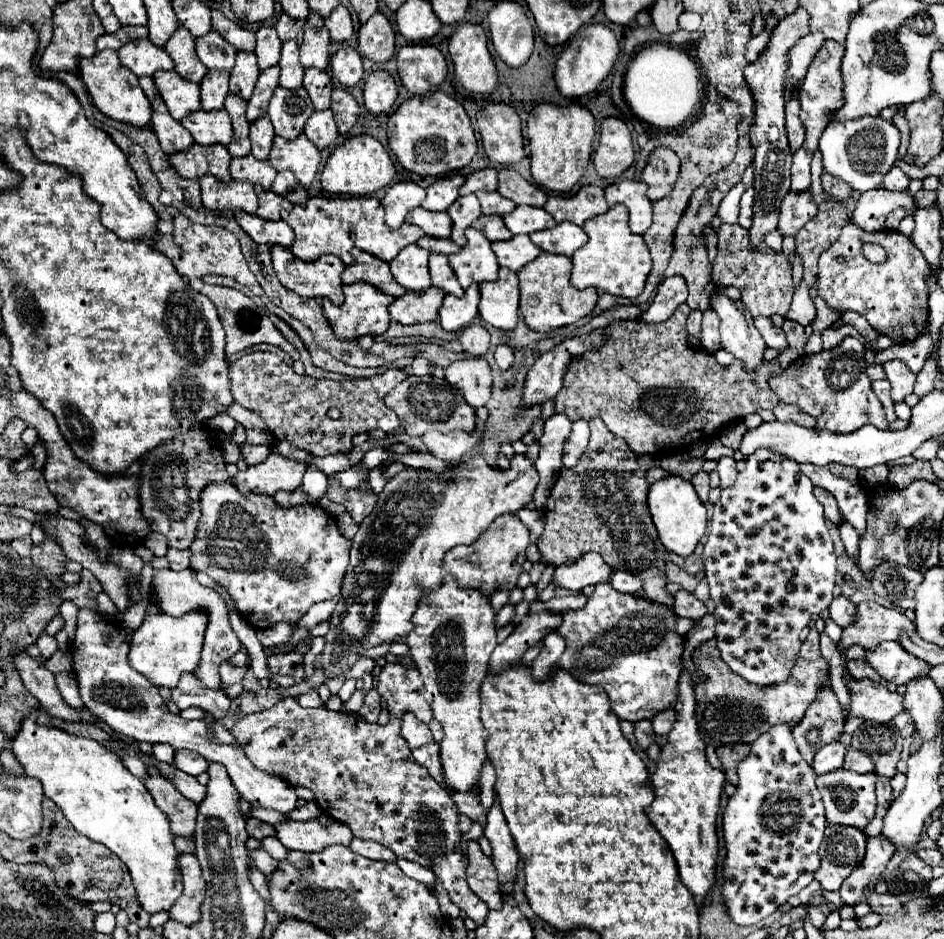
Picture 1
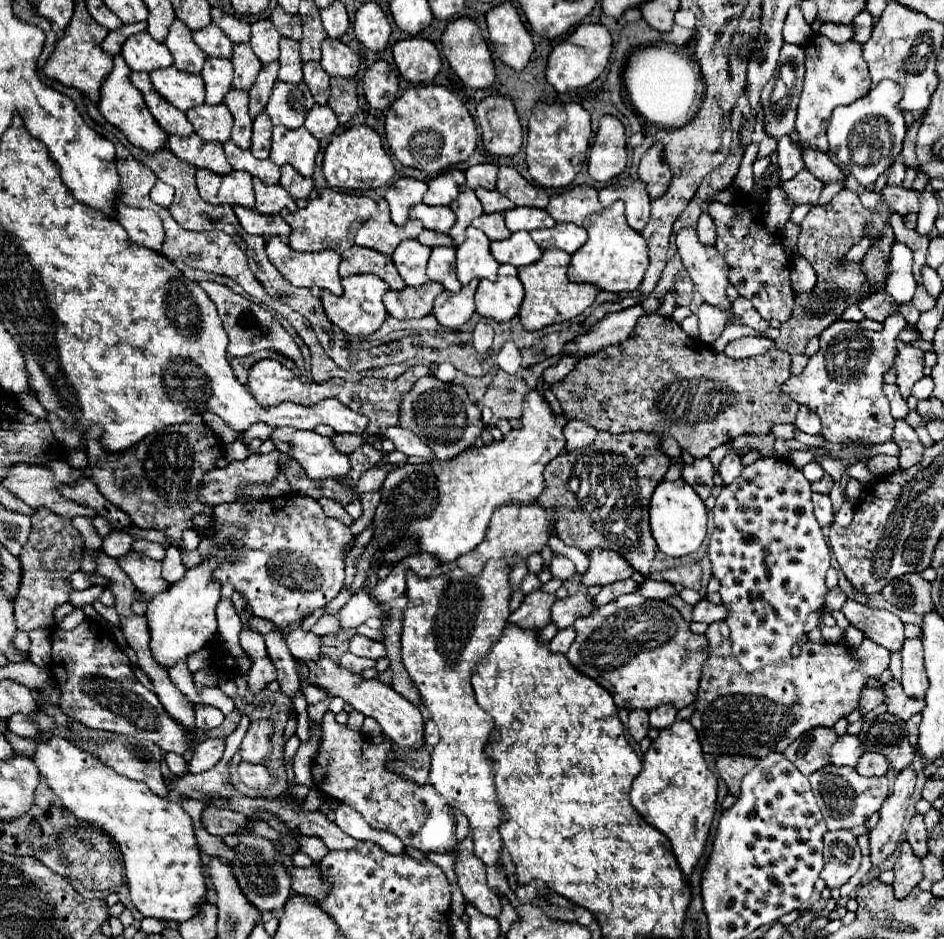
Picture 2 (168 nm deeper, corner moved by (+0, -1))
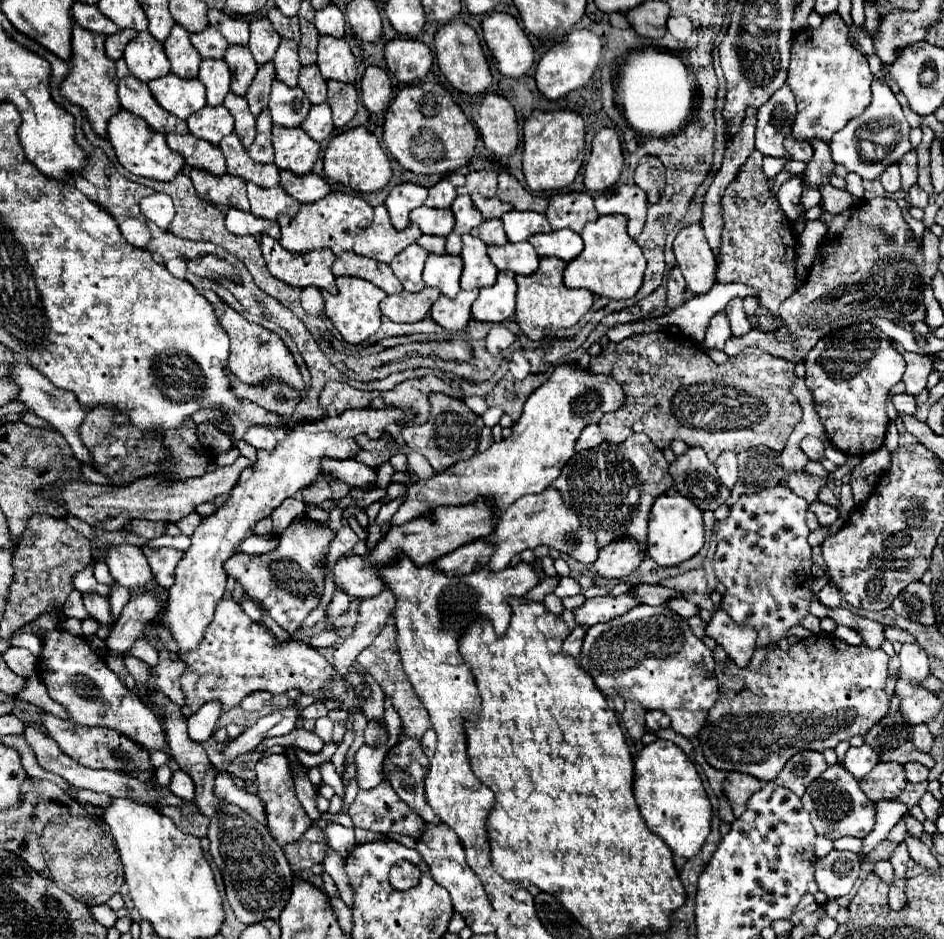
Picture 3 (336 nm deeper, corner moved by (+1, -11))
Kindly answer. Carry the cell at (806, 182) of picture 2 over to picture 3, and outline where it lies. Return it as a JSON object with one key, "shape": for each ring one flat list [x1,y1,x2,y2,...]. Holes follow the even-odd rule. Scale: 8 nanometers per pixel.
{"shape":[[812,141,812,147,814,157,804,171,804,185,810,189,820,189,824,185,830,185,830,179,834,175,834,161,830,157,830,147,824,141]]}

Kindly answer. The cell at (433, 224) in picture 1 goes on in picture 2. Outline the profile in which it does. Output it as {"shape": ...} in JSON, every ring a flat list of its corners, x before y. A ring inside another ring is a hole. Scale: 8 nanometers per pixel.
{"shape":[[425,203,413,205,409,209,409,217,419,219,425,225,425,229,433,229,439,233,449,233,449,229,455,223,455,213,449,207,431,207]]}

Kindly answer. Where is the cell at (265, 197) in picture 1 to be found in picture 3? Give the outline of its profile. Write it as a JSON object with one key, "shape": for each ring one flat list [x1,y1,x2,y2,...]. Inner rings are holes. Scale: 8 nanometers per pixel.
{"shape":[[248,183,248,199,252,205,252,215,268,221,276,221,278,215,296,217,300,209,300,203,292,199,282,187,264,189,254,183]]}

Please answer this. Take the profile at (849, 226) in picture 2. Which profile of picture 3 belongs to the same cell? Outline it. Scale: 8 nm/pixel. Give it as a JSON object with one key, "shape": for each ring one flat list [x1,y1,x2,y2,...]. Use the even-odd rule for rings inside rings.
{"shape":[[874,197,838,215,824,211,820,221,826,225,826,235,814,253,808,277,796,293,780,305,784,327,770,333,752,329,744,337,730,337,724,347,726,355,732,357,746,347,760,347,774,357,804,363,820,339,846,325,874,317,890,321,902,319,908,323,924,321,924,281,922,269,916,269,922,267,922,255,914,253,914,245,918,243,912,239,912,229,904,221,896,199]]}

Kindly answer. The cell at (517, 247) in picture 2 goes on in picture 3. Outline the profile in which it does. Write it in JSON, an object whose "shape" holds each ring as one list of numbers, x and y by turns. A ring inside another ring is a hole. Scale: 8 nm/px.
{"shape":[[526,241,506,243,504,247,488,247,488,257,498,271,512,271,516,275,532,275,538,269,540,257]]}

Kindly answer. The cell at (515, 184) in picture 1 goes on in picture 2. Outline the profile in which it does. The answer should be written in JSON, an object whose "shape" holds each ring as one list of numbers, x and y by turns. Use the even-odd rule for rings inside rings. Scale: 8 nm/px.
{"shape":[[501,167,499,179,497,179,497,191,505,197,509,197,515,205,529,205,545,209,549,203,549,195,543,187,533,187,527,179,521,177,521,173,513,167]]}

